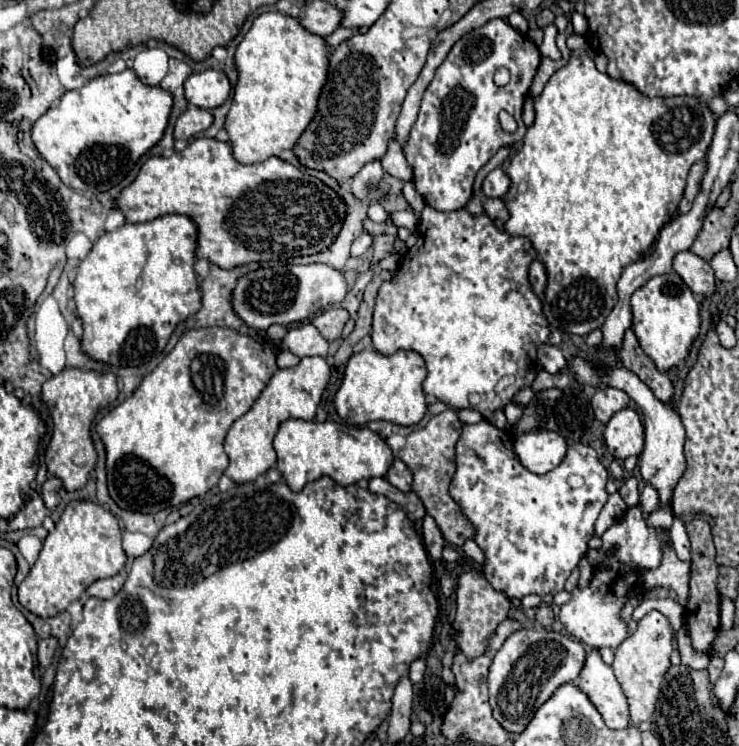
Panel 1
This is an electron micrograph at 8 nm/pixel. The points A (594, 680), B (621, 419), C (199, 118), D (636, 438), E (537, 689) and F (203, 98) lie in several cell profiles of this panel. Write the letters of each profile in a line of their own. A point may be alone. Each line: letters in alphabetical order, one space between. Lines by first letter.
A
B D
C
E
F

